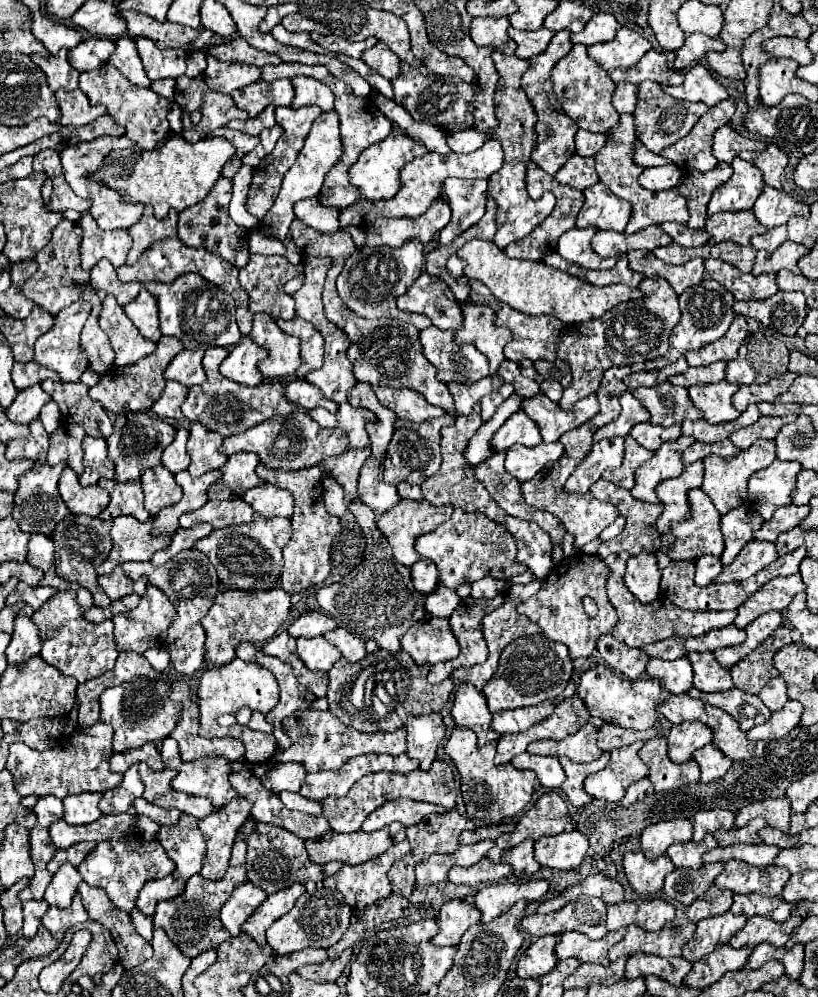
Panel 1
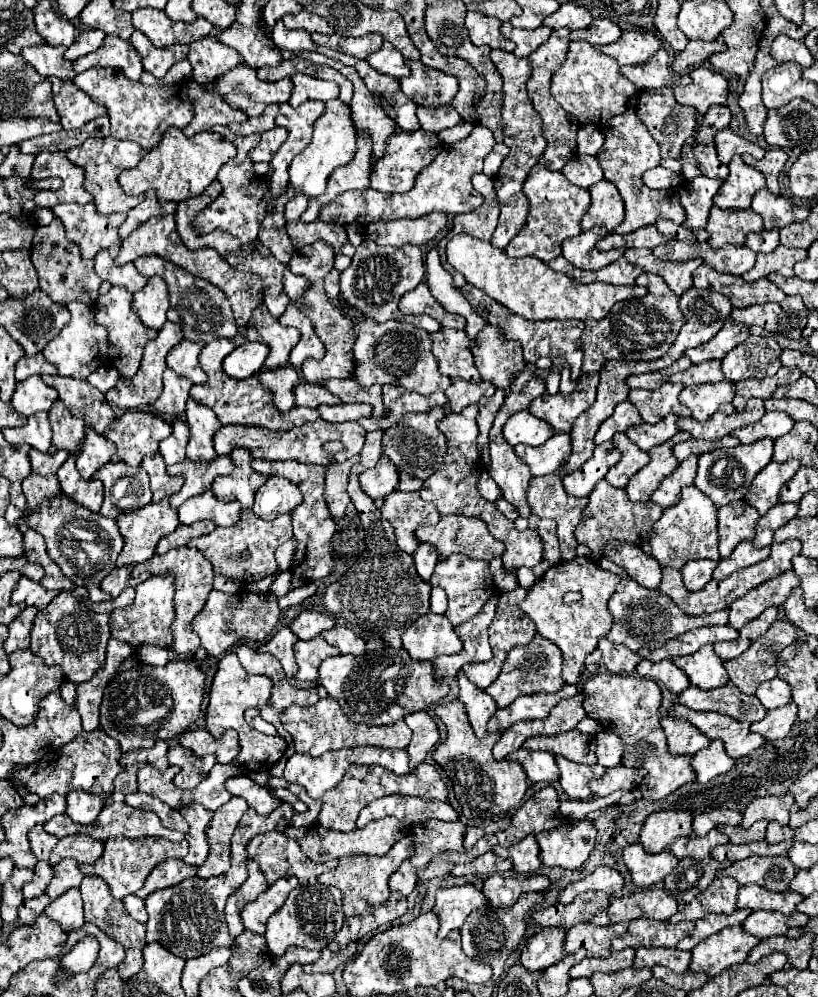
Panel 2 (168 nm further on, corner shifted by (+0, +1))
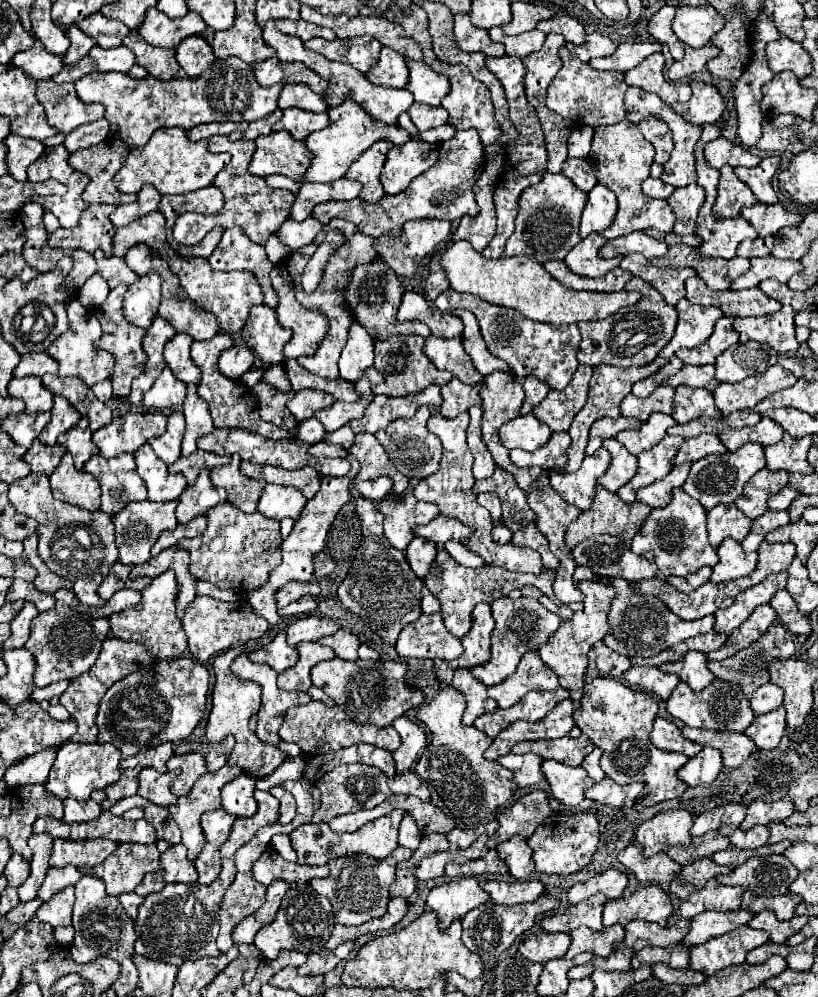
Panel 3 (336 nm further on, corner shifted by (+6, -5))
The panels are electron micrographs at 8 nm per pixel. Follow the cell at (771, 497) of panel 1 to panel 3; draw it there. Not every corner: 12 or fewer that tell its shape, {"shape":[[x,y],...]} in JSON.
{"shape":[[761,468],[735,502],[751,520],[767,498],[787,484],[789,472]]}

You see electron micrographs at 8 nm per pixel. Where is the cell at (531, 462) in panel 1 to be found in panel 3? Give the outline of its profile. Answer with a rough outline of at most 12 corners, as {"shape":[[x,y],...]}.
{"shape":[[555,432],[535,452],[509,450],[513,464],[543,470],[567,464],[567,432]]}

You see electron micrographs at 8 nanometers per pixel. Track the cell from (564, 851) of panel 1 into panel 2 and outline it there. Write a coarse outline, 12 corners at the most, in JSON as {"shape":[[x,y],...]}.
{"shape":[[589,820],[539,832],[545,866],[577,870],[595,848]]}

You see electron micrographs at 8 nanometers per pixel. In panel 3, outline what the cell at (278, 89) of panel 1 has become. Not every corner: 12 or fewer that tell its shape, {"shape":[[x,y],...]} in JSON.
{"shape":[[239,58],[197,78],[87,74],[111,136],[141,148],[165,126],[253,122],[277,108]]}

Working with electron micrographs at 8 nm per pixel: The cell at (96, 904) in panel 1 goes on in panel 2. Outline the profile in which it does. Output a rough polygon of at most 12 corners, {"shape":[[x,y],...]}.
{"shape":[[85,876],[85,922],[123,944],[121,980],[143,966],[145,924],[129,918],[107,882]]}

